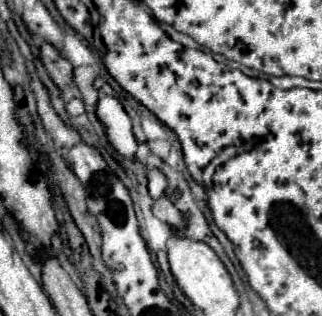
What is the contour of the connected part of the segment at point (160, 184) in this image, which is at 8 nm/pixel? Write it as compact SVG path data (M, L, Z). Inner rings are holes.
M149 169L149 171L147 171L147 177L149 177L149 195L151 195L153 199L161 197L163 191L167 189L167 179L165 179L165 175L163 175L159 169Z

